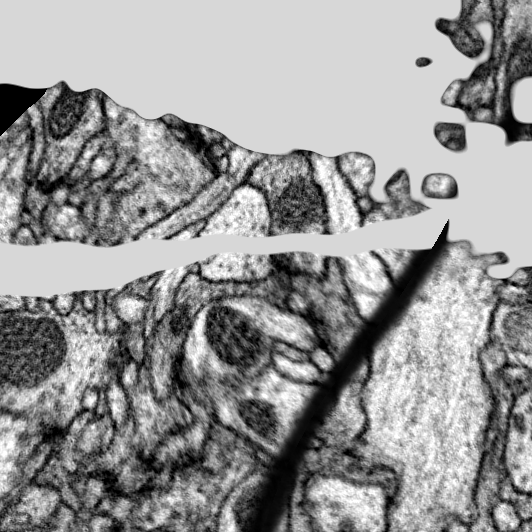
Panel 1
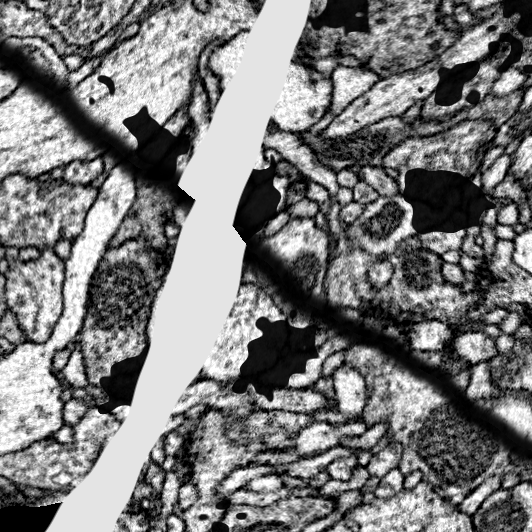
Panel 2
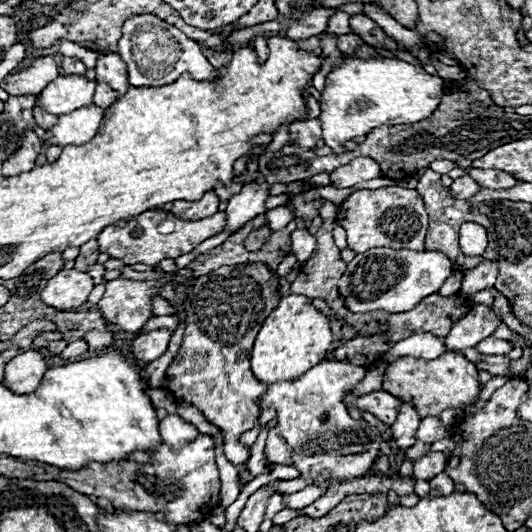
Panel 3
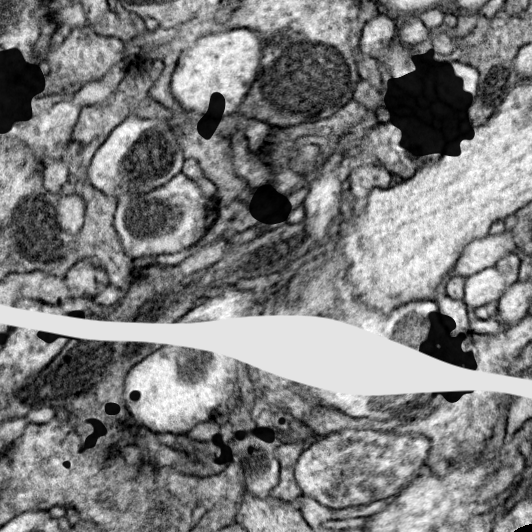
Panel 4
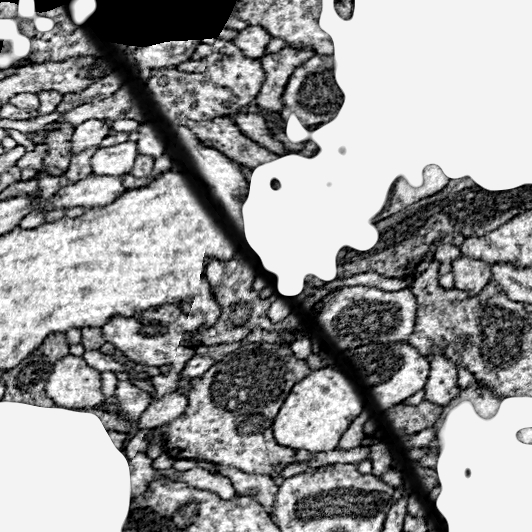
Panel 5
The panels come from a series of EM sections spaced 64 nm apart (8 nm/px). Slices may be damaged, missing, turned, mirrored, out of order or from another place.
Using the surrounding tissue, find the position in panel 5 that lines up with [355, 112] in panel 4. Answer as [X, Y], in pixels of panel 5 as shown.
[222, 346]

